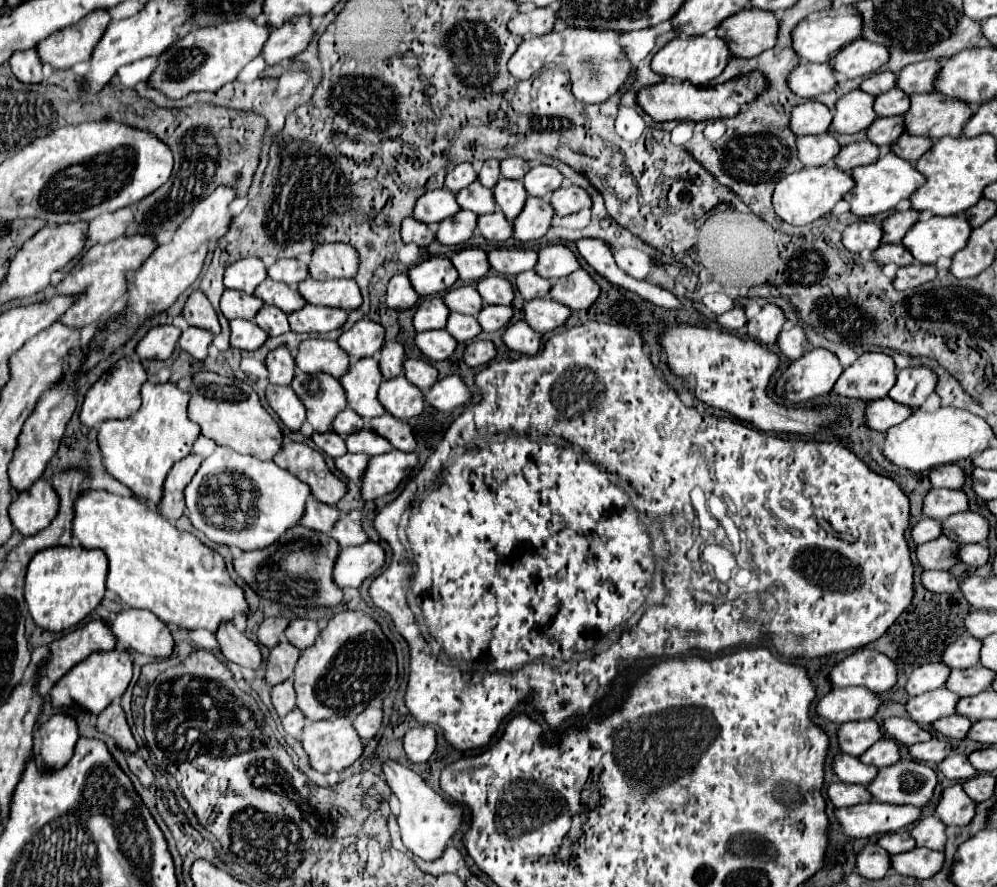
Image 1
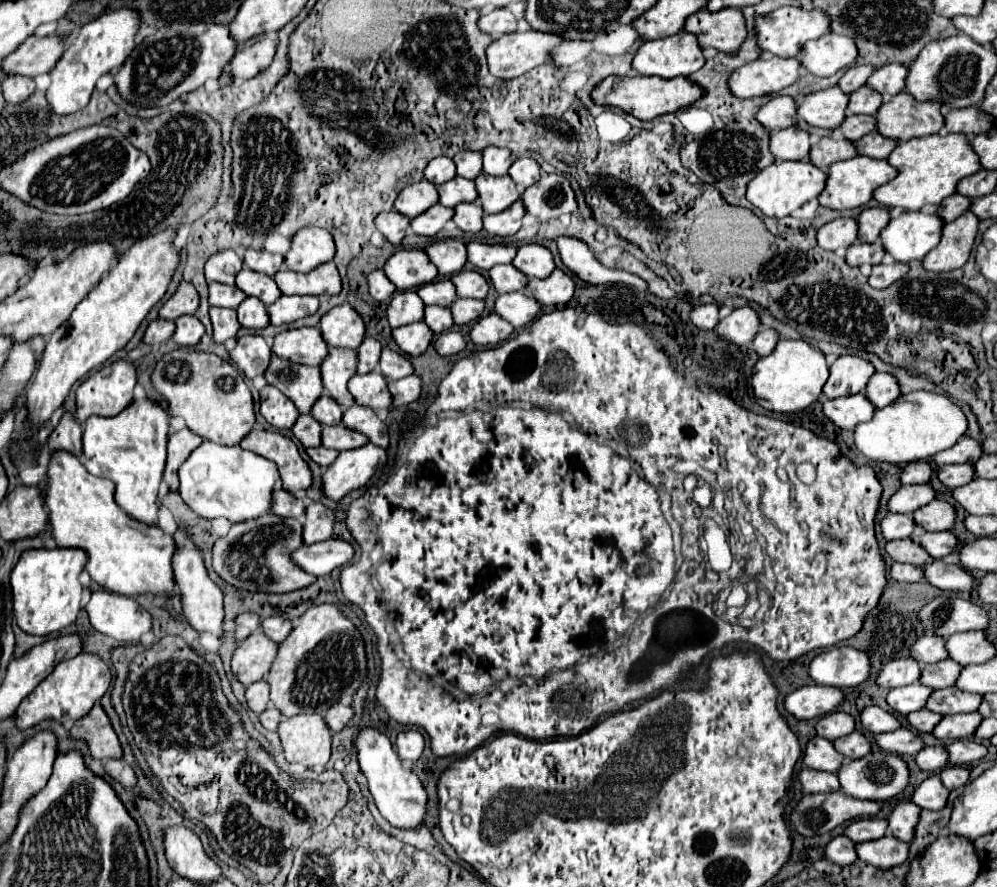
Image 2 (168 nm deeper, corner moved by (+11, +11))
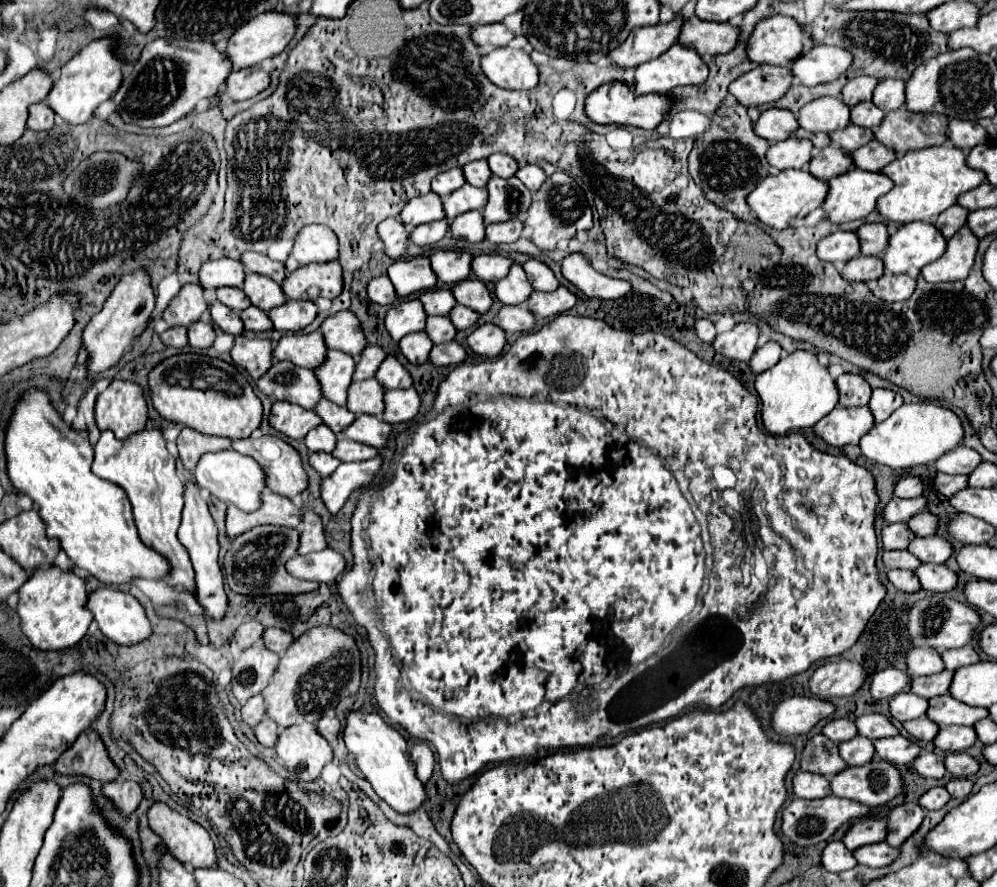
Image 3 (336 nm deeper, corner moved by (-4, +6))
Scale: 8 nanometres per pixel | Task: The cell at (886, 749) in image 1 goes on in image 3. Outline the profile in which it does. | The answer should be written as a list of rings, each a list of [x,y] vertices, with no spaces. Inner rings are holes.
[[[862,735],[840,743],[840,755],[848,765],[864,765],[874,757],[874,743]]]

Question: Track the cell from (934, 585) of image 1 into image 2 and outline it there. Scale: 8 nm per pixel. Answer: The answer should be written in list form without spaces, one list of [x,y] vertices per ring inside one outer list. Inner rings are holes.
[[[891,564],[889,576],[897,582],[919,582],[921,580],[921,566],[909,566],[909,564]]]

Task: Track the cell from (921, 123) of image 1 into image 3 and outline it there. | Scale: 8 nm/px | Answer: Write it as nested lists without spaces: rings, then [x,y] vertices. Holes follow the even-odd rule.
[[[906,107],[896,109],[896,111],[888,111],[884,121],[874,129],[874,139],[878,139],[880,143],[884,143],[886,147],[894,149],[898,155],[912,151],[912,149],[922,149],[922,147],[930,147],[930,145],[942,145],[948,141],[948,117],[946,115],[938,115],[938,113],[912,113]]]

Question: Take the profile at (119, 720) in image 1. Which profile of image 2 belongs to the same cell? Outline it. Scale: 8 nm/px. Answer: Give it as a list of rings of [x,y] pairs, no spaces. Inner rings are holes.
[[[95,704],[89,714],[77,720],[69,730],[71,740],[81,740],[87,744],[93,758],[121,758],[121,744],[111,728],[109,716],[103,712],[101,704]]]

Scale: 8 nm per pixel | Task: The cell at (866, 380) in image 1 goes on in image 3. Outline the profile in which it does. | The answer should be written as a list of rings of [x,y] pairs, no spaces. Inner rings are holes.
[[[842,373],[836,379],[838,391],[840,391],[840,405],[842,407],[856,407],[856,405],[868,405],[872,387],[870,383],[856,373]]]

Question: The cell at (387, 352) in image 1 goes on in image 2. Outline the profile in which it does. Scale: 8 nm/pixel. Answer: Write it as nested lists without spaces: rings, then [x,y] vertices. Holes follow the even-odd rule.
[[[365,338],[357,350],[357,374],[367,374],[377,368],[377,358],[381,356],[381,344],[375,338]]]

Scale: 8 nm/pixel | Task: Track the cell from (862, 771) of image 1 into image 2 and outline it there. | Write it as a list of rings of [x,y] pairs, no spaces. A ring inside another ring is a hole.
[[[815,736],[807,742],[803,752],[803,766],[813,770],[825,770],[825,772],[837,772],[841,768],[843,756],[833,750],[833,744],[821,736]]]

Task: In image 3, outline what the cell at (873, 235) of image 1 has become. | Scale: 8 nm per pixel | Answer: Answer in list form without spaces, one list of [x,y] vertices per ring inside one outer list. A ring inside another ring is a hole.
[[[836,231],[818,243],[818,257],[822,261],[850,261],[860,255],[860,239],[856,231]]]

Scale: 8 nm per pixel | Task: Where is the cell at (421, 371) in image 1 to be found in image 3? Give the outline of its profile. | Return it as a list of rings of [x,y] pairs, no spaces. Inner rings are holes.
[[[392,355],[384,359],[376,373],[376,379],[384,385],[384,389],[408,389],[414,383],[410,371]]]

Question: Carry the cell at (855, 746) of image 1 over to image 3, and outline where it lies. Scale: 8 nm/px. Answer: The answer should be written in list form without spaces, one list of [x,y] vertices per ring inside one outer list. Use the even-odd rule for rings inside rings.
[[[832,719],[832,721],[826,723],[826,727],[822,729],[822,733],[824,733],[828,739],[836,741],[836,743],[850,741],[850,739],[854,739],[854,737],[858,735],[856,723],[850,721],[850,719]]]

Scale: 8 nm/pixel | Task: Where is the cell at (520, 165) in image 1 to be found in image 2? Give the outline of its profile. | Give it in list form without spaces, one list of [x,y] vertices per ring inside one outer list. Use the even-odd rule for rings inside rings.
[[[483,148],[483,172],[491,176],[505,176],[511,166],[511,152],[507,148]]]

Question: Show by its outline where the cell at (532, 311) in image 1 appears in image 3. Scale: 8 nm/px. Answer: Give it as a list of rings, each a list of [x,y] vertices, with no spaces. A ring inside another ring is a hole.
[[[524,305],[502,307],[498,319],[500,319],[500,327],[506,333],[528,333],[536,325],[536,317],[532,317],[532,311],[528,311],[528,307]]]

